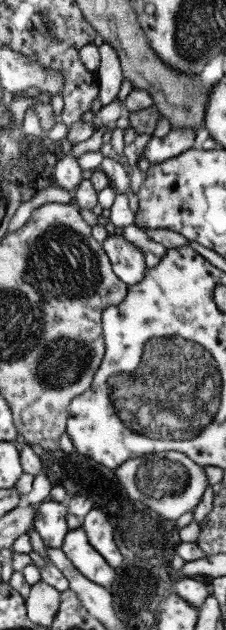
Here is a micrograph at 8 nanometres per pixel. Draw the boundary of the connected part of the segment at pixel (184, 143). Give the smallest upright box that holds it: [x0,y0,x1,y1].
[142,127,196,166]

